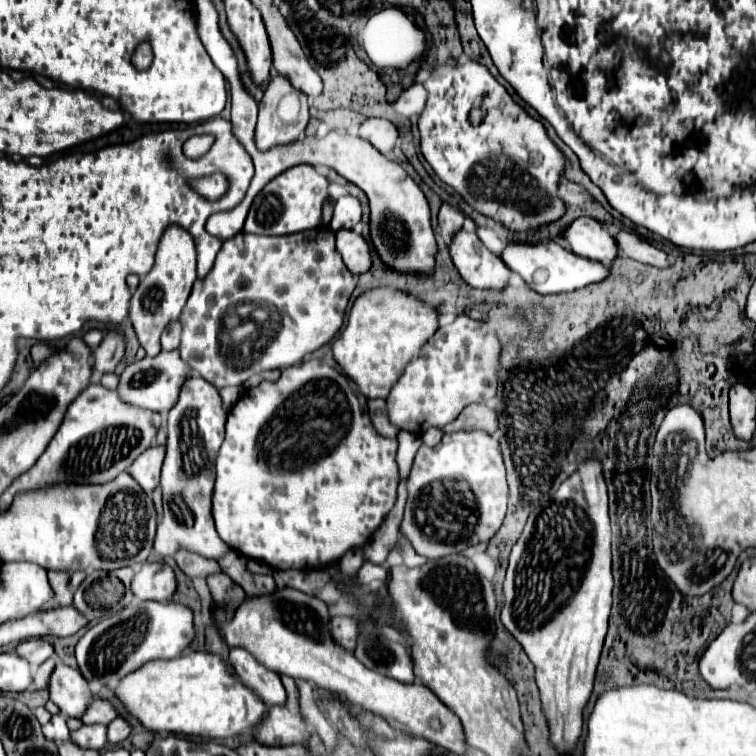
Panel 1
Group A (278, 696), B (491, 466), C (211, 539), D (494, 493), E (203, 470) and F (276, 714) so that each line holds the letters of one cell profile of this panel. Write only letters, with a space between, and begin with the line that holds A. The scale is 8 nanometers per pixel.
A
B D
C E
F

